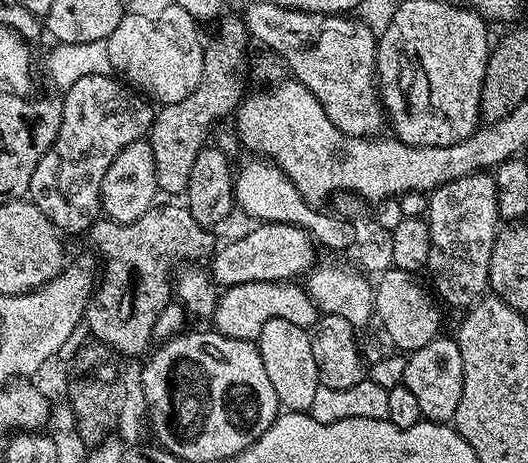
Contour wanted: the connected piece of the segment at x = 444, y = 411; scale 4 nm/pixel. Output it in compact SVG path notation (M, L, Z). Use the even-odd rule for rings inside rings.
M439 334L426 346L409 353L405 359L400 384L416 398L422 411L421 419L432 424L450 424L464 390L464 358L460 358L457 339L450 337L449 340L445 334Z

